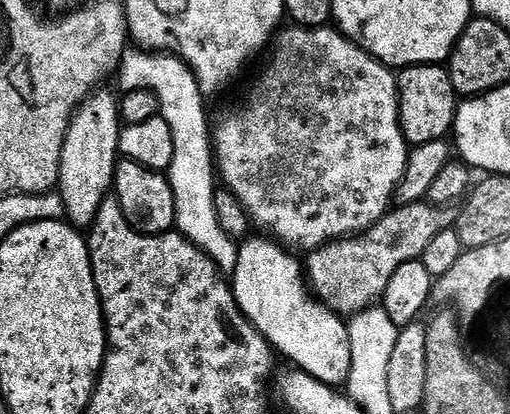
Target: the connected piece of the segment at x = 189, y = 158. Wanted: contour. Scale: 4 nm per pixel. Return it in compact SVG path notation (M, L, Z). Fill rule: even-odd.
M134 48L122 55L120 63L120 75L122 74L123 91L150 90L158 97L158 109L160 117L172 128L172 144L174 155L168 171L170 187L174 193L174 207L176 208L176 226L182 235L199 246L209 258L212 259L218 269L223 272L233 272L238 263L239 243L225 234L217 219L214 207L214 178L216 182L216 159L212 145L212 122L206 119L206 102L202 92L202 83L187 62L169 52L147 52L142 48Z

